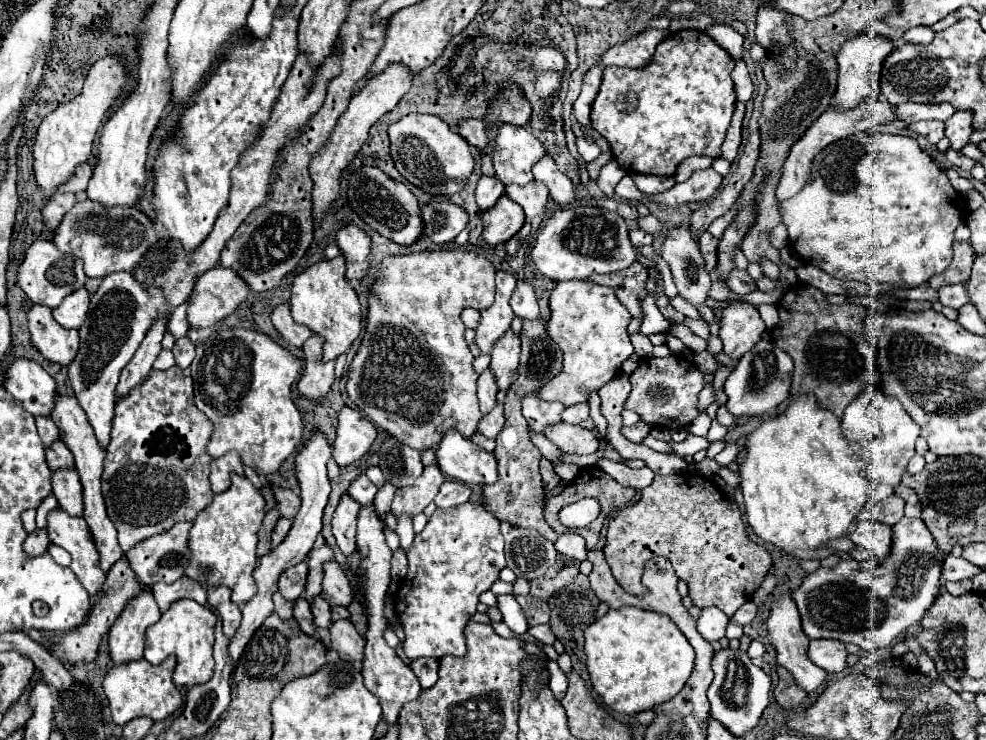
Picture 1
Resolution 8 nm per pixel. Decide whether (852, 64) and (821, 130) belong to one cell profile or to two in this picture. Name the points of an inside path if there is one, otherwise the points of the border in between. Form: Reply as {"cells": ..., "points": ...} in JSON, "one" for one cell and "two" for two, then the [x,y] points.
{"cells":"two","points":[[831,106],[836,106],[838,109],[845,110],[845,108],[856,107],[856,105],[858,105],[858,103],[861,103],[864,99],[880,96]]}

